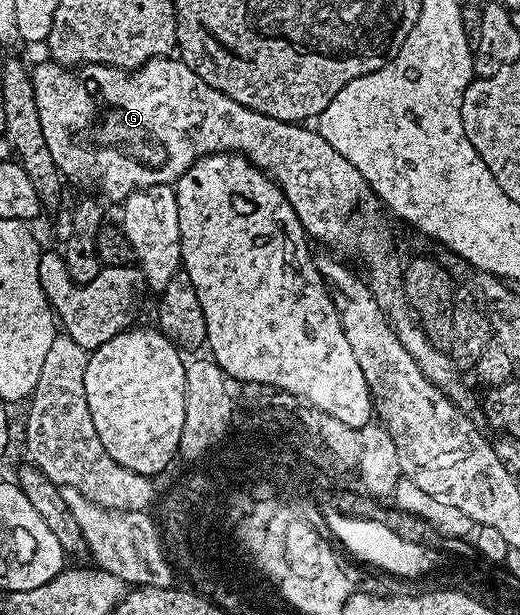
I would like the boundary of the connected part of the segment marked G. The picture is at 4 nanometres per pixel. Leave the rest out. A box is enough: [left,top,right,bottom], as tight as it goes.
[31,56,472,411]

